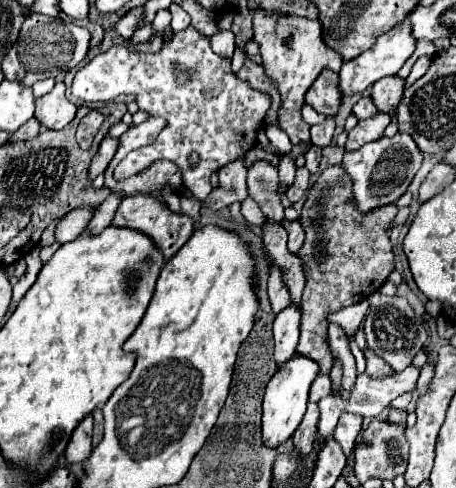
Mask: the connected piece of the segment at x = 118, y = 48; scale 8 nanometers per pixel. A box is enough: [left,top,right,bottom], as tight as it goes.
[72,25,266,199]

